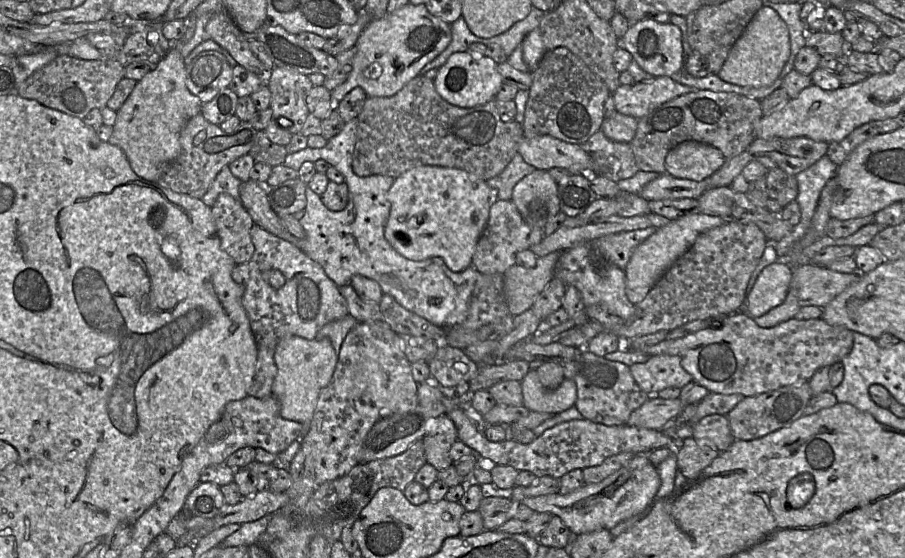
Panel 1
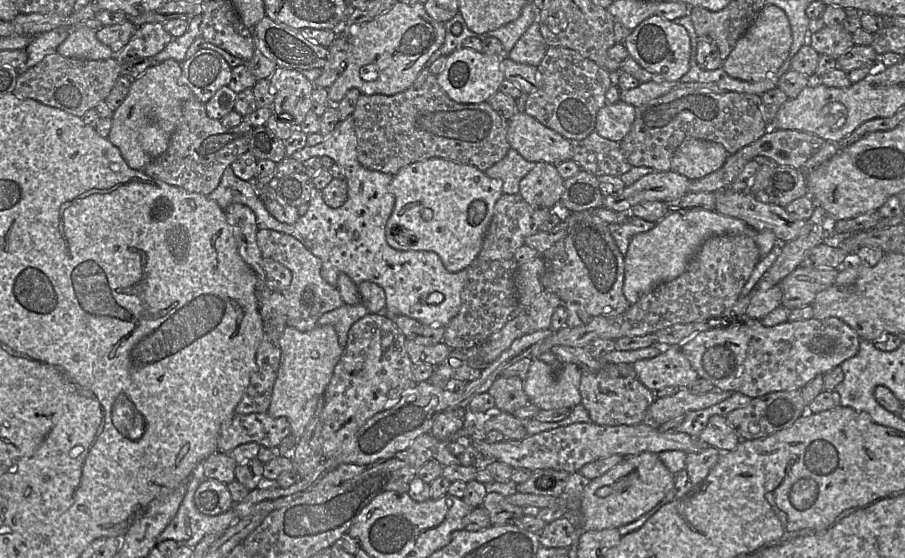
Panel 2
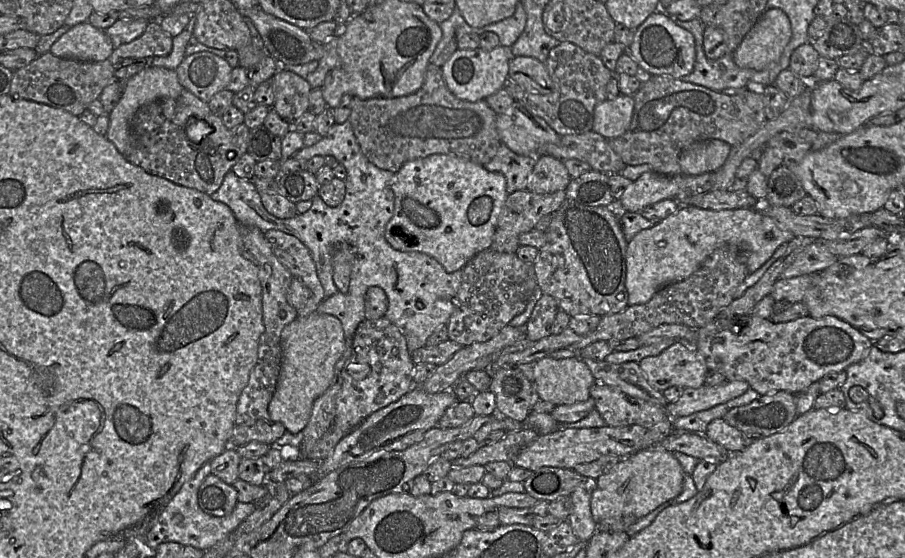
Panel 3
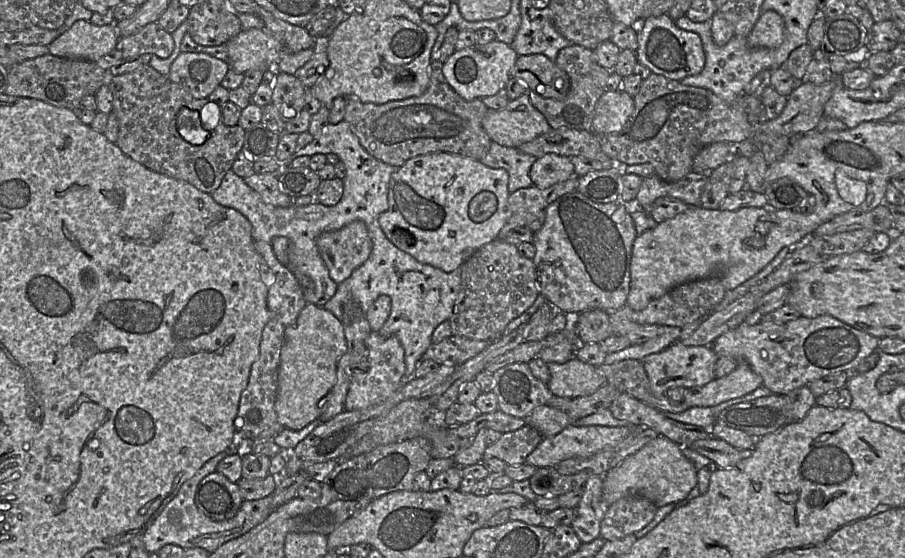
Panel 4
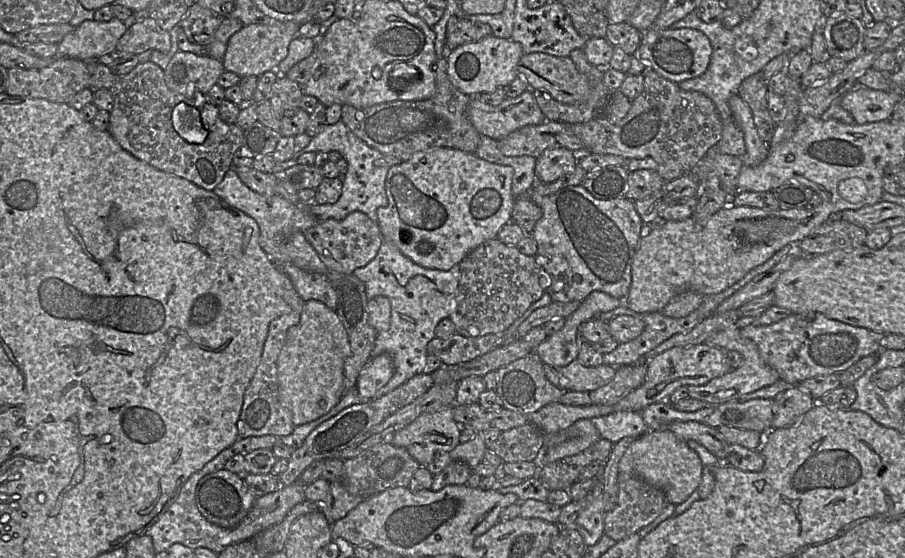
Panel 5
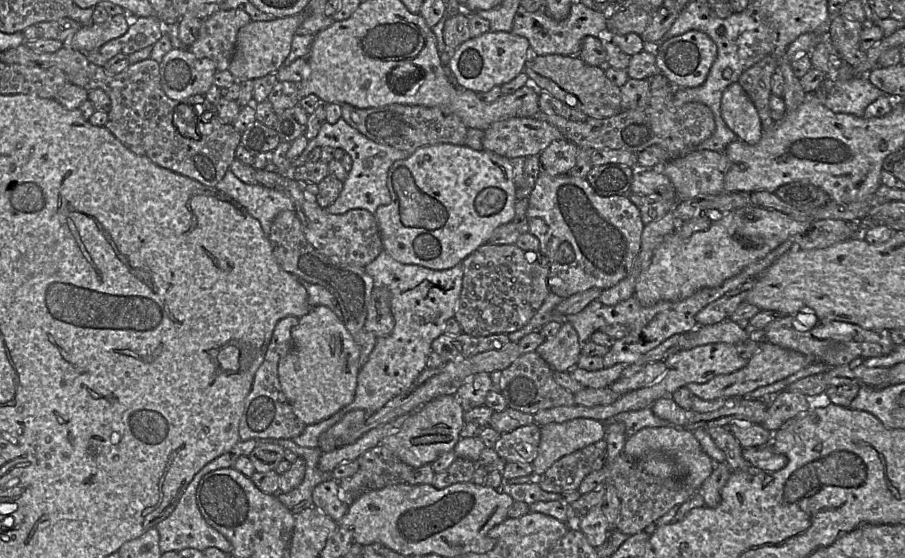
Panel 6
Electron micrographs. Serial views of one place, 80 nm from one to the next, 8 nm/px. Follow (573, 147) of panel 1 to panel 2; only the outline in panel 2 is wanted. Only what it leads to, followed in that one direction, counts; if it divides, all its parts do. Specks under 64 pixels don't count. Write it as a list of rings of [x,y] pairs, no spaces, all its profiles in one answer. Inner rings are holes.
[[[516,112],[507,124],[509,144],[525,160],[554,165],[572,160],[571,142],[525,112]]]

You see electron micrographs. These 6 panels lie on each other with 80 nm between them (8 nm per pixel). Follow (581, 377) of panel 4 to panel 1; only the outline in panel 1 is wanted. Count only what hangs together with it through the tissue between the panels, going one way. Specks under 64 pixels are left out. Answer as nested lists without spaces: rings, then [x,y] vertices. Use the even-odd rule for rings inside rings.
[[[530,367],[521,381],[523,406],[530,412],[558,414],[575,405],[577,386],[571,379],[561,382],[555,390],[548,390],[541,384],[536,369]]]

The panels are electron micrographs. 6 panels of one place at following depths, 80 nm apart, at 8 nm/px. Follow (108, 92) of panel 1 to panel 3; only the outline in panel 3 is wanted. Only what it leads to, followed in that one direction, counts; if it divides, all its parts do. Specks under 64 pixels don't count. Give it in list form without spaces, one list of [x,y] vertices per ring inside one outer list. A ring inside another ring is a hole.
[[[50,51],[38,56],[28,65],[13,71],[8,95],[59,108],[79,117],[88,105],[97,100],[103,89],[115,81],[115,68],[108,59],[100,62],[61,58]]]

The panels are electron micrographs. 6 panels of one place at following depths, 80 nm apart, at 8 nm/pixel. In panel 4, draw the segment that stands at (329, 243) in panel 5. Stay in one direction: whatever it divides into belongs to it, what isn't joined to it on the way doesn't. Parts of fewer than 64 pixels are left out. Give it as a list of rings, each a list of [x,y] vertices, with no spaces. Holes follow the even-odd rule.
[[[360,220],[322,233],[316,243],[331,279],[337,284],[367,260],[373,247],[367,227]]]

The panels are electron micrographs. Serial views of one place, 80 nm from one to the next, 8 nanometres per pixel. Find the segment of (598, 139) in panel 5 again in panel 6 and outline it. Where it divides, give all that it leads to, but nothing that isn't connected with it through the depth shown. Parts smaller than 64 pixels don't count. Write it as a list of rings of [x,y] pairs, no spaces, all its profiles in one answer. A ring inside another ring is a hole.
[[[660,72],[649,79],[650,102],[646,107],[625,109],[618,114],[602,119],[589,118],[584,122],[574,122],[558,115],[538,115],[541,119],[555,126],[565,139],[578,148],[593,150],[625,150],[640,153],[646,148],[657,145],[663,148],[670,160],[687,154],[704,140],[711,137],[715,130],[712,111],[700,102],[688,102],[679,107],[673,104],[676,86]]]

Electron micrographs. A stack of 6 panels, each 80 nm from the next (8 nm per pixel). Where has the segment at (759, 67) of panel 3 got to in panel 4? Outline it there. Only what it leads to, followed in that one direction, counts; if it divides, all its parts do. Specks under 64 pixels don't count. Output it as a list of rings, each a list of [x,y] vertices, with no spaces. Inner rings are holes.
[[[766,11],[761,14],[747,37],[750,47],[777,48],[785,36],[785,23],[780,14]]]

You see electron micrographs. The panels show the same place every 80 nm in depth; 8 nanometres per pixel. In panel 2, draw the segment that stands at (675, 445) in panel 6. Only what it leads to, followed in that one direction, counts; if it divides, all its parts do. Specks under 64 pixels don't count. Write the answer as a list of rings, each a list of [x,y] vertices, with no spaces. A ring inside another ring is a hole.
[[[644,452],[625,459],[599,478],[591,480],[580,497],[580,532],[619,528],[649,512],[674,488],[674,475],[658,454]]]

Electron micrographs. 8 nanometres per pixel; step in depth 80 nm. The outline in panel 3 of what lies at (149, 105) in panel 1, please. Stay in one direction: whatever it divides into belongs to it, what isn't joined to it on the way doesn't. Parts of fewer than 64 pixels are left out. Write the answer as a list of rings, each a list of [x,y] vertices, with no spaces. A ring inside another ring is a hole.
[[[156,66],[146,67],[124,82],[122,96],[114,109],[109,113],[109,126],[105,137],[127,159],[127,155],[133,150],[131,119],[137,110],[147,103],[158,101],[161,104],[164,116],[167,119],[172,119],[175,114],[176,100],[183,89],[175,70]]]

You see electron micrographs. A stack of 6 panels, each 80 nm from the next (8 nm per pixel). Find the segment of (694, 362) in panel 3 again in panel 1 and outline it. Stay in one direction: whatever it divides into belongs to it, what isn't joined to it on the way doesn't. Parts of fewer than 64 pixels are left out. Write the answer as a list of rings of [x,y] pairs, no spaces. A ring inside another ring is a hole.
[[[667,354],[652,356],[645,363],[634,364],[630,366],[630,372],[640,389],[649,396],[669,387],[682,389],[693,381],[682,367],[681,358]]]

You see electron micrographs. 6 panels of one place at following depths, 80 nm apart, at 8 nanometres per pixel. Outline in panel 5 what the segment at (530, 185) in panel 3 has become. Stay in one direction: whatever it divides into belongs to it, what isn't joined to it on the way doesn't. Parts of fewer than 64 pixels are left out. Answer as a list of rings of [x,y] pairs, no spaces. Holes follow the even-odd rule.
[[[564,147],[545,150],[536,158],[535,175],[538,183],[551,183],[572,174],[577,164],[578,154]]]

